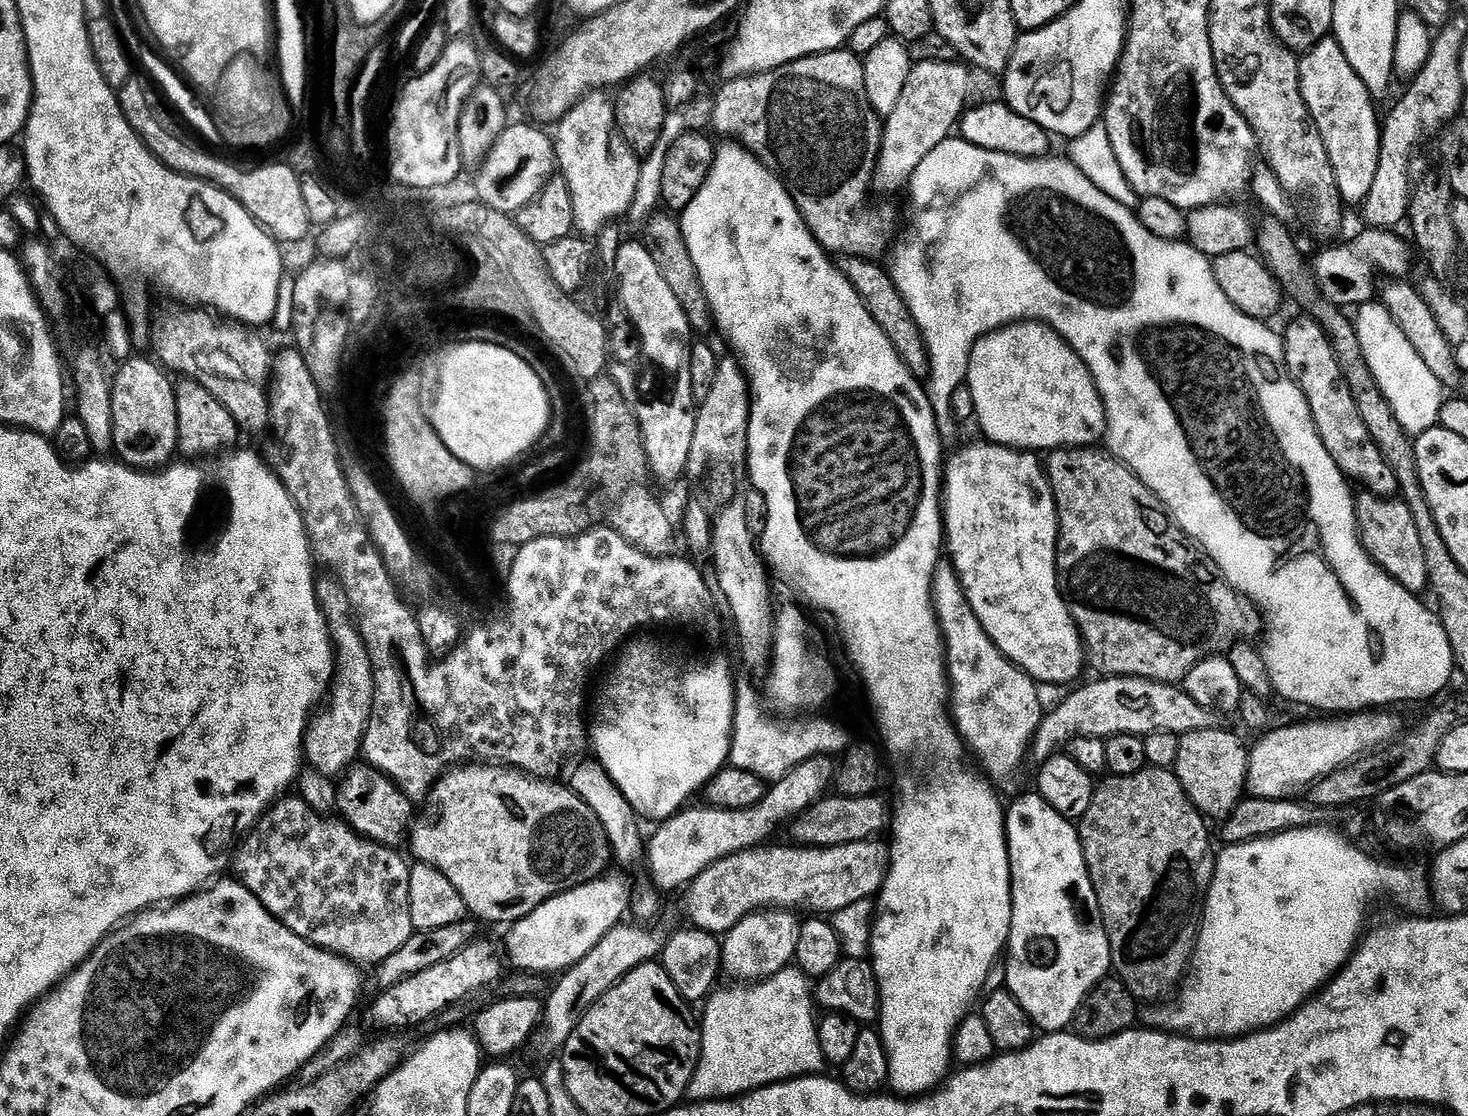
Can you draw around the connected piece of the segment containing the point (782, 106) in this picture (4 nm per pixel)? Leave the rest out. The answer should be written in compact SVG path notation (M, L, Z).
M851 50L823 52L769 72L738 76L724 83L728 84L721 86L712 104L713 130L721 132L724 138L739 142L780 177L806 226L817 240L823 242L842 218L848 187L868 160L869 113L865 104L863 59Z

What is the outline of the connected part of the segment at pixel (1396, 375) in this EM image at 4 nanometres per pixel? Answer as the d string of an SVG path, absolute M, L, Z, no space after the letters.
M1380 302L1364 304L1360 313L1354 316L1354 323L1370 374L1374 374L1390 410L1398 418L1401 426L1405 430L1416 428L1415 430L1420 432L1437 427L1446 399L1445 385L1441 384L1438 378L1434 378L1434 374L1430 374L1430 366L1426 366L1422 358L1418 358L1418 350L1410 346L1410 338L1402 334L1390 310L1386 310Z

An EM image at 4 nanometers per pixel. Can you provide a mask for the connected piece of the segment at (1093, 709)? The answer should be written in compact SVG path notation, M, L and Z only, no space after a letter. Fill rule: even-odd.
M1109 675L1104 679L1108 680L1096 680L1070 693L1056 709L1045 715L1033 740L1034 760L1047 761L1078 736L1109 738L1130 734L1146 737L1155 732L1183 734L1217 727L1217 713L1194 702L1183 687L1161 684L1159 680L1144 680L1140 676Z

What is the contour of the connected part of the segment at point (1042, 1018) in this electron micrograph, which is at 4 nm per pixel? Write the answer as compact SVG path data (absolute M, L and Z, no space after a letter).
M1035 795L1024 796L1016 805L1011 805L1010 812L1024 819L1024 825L1020 828L1020 833L1014 836L1014 883L1012 885L1012 932L1008 936L1006 945L1006 960L1008 956L1008 984L1007 991L1018 998L1022 1010L1026 1010L1032 1023L1036 1025L1041 1033L1051 1034L1063 1032L1073 1027L1074 1021L1080 1014L1080 1007L1084 1005L1084 999L1090 995L1098 985L1113 971L1114 953L1112 943L1108 937L1108 931L1104 925L1104 919L1100 913L1100 903L1096 888L1092 884L1092 876L1088 873L1088 863L1084 857L1084 844L1080 840L1080 833L1077 825L1073 821L1067 820L1062 814L1058 814L1050 805Z

